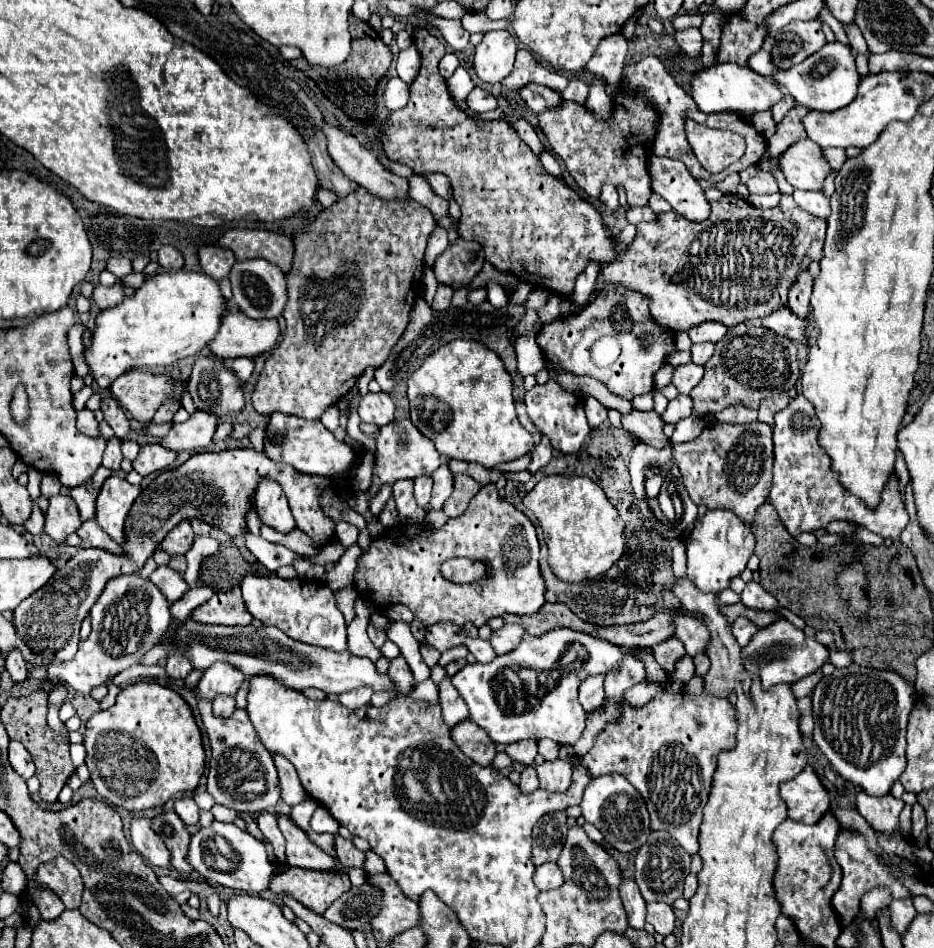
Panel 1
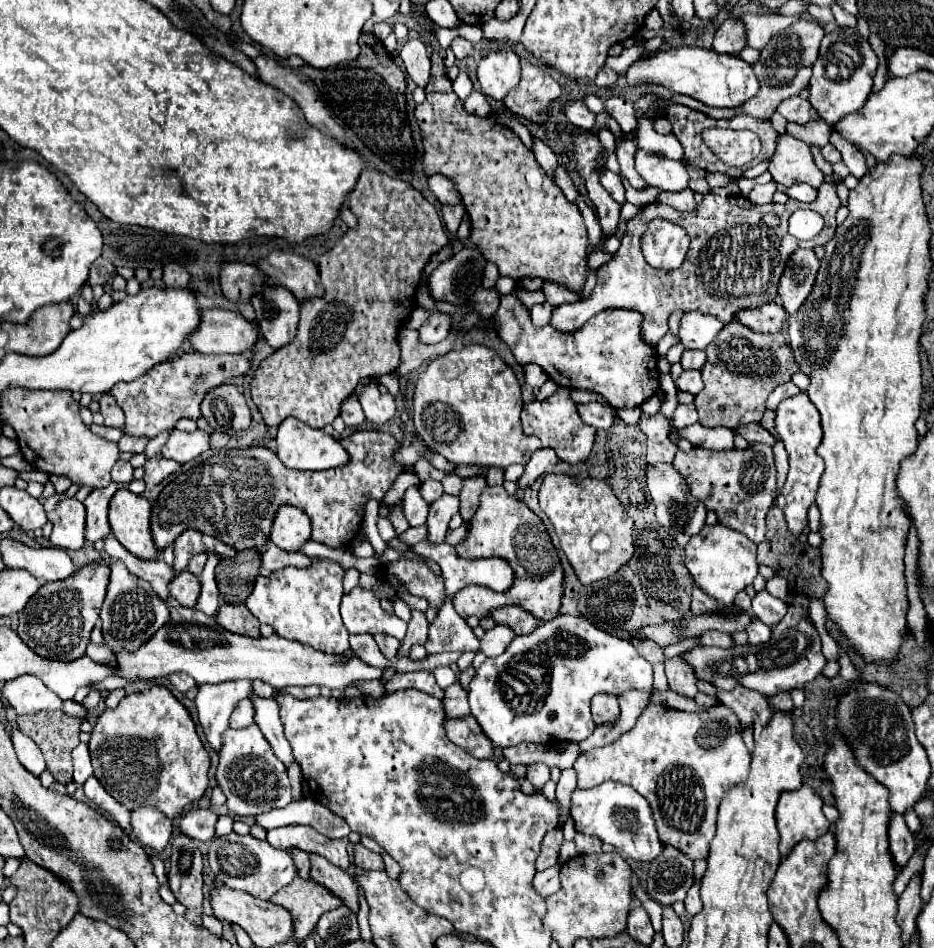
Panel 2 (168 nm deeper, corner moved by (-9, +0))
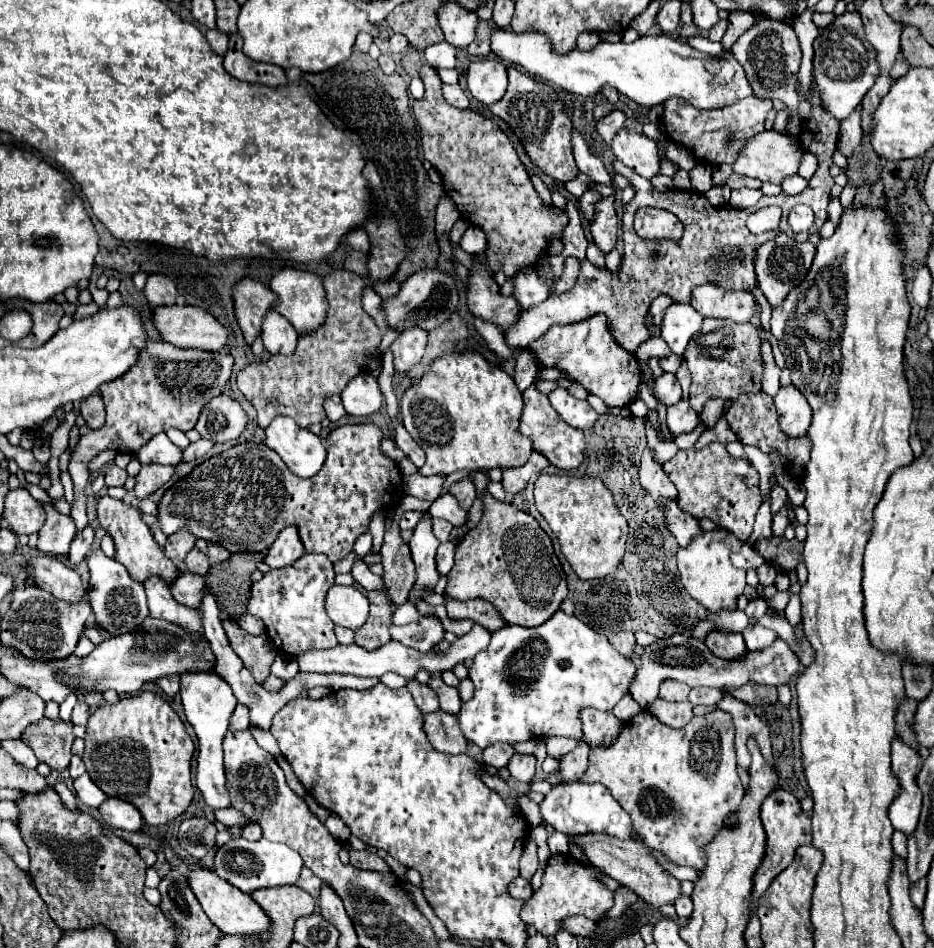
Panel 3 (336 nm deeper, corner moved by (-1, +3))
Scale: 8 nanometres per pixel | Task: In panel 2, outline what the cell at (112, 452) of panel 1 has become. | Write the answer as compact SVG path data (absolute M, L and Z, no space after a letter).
M119 459L119 461L113 465L113 469L111 469L111 477L113 477L113 481L119 483L119 485L131 483L131 479L133 479L133 467L131 467L131 463Z

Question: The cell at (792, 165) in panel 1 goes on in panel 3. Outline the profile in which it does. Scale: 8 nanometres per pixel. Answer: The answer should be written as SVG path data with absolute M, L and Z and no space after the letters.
M775 130L769 132L761 132L757 136L751 136L745 144L745 148L739 152L737 160L733 162L733 172L749 176L749 178L757 178L761 182L773 182L773 184L781 184L781 180L785 176L793 176L797 174L799 162L801 162L801 146L797 144L795 138L789 138L785 134L779 134Z

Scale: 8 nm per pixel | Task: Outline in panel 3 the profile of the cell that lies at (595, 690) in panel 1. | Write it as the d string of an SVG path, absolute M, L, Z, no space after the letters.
M583 708L581 722L583 740L589 744L589 748L611 746L617 740L623 726L623 722L617 720L611 712L597 712L595 708Z

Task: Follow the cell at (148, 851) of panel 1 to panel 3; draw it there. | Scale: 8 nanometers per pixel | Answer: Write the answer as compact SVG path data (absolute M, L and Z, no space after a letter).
M107 798L99 806L99 814L111 828L117 828L117 830L137 832L143 824L137 808L133 808L133 804L119 800L119 798Z

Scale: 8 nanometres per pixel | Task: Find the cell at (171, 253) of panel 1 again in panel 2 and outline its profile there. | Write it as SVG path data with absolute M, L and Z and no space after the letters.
M175 261L165 263L163 265L163 281L167 287L187 287L189 285L189 271Z

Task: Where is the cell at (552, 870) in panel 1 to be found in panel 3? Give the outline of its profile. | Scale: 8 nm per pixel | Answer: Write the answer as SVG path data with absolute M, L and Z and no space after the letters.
M515 878L513 884L509 884L509 894L513 898L519 898L519 900L529 900L531 898L531 884L527 880L521 880L521 878Z

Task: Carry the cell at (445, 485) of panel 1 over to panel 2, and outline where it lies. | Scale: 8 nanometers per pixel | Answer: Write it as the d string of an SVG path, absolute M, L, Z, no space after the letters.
M443 493L429 511L427 527L429 527L429 541L431 543L443 543L443 537L447 533L449 519L459 511L459 497Z

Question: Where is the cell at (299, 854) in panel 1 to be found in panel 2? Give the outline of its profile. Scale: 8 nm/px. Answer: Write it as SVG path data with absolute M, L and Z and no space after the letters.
M309 853L309 861L311 861L311 879L321 883L335 895L339 895L343 903L351 907L351 911L357 911L359 909L357 885L351 881L347 871L343 871L341 867L335 867L333 863L327 863L321 855L315 855L315 853Z

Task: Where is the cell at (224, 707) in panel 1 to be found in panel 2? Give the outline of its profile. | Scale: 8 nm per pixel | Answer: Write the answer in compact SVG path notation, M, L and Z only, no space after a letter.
M241 699L229 719L229 727L241 729L251 723L253 723L253 703L251 703L251 699Z

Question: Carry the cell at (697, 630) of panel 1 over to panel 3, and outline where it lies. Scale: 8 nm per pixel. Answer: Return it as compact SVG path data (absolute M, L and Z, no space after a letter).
M711 632L705 638L705 644L715 656L721 656L723 660L741 660L747 654L747 646L741 634Z

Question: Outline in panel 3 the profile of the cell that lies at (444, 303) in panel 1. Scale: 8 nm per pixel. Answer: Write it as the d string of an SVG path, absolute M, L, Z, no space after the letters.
M411 328L399 334L399 338L391 344L393 350L393 366L395 374L411 370L425 354L427 332L421 328Z

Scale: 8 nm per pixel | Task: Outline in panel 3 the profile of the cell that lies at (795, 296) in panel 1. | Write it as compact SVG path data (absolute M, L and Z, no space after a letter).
M779 234L775 240L769 240L765 244L761 244L755 252L753 264L755 264L755 276L757 276L757 286L761 288L761 292L765 294L765 298L769 300L769 304L773 308L777 308L781 304L781 300L785 300L785 296L801 284L801 280L805 280L813 256L815 256L815 246L807 240L807 242L795 242L793 238L789 238L787 234Z

